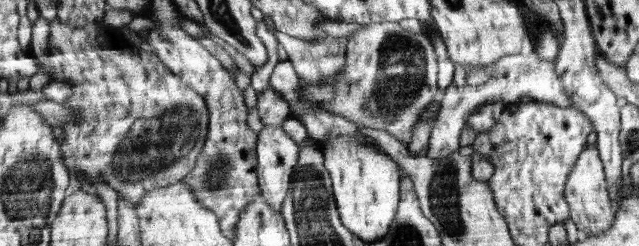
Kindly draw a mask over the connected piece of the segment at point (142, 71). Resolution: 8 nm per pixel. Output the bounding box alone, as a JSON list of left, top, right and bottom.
[39,17,211,205]

